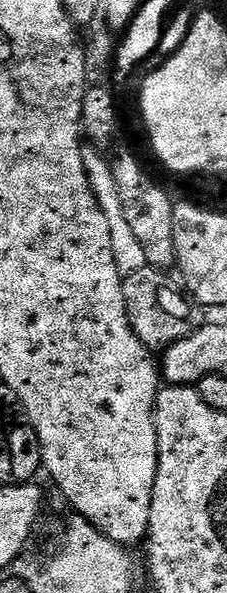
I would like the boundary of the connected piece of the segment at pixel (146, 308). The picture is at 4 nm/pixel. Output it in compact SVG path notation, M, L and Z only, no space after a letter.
M144 268L123 278L124 306L127 309L127 320L131 325L131 331L143 341L143 345L151 352L162 351L164 348L174 345L175 342L188 338L193 329L192 303L182 293L179 295L167 283L167 278L163 274L166 273L159 268Z

